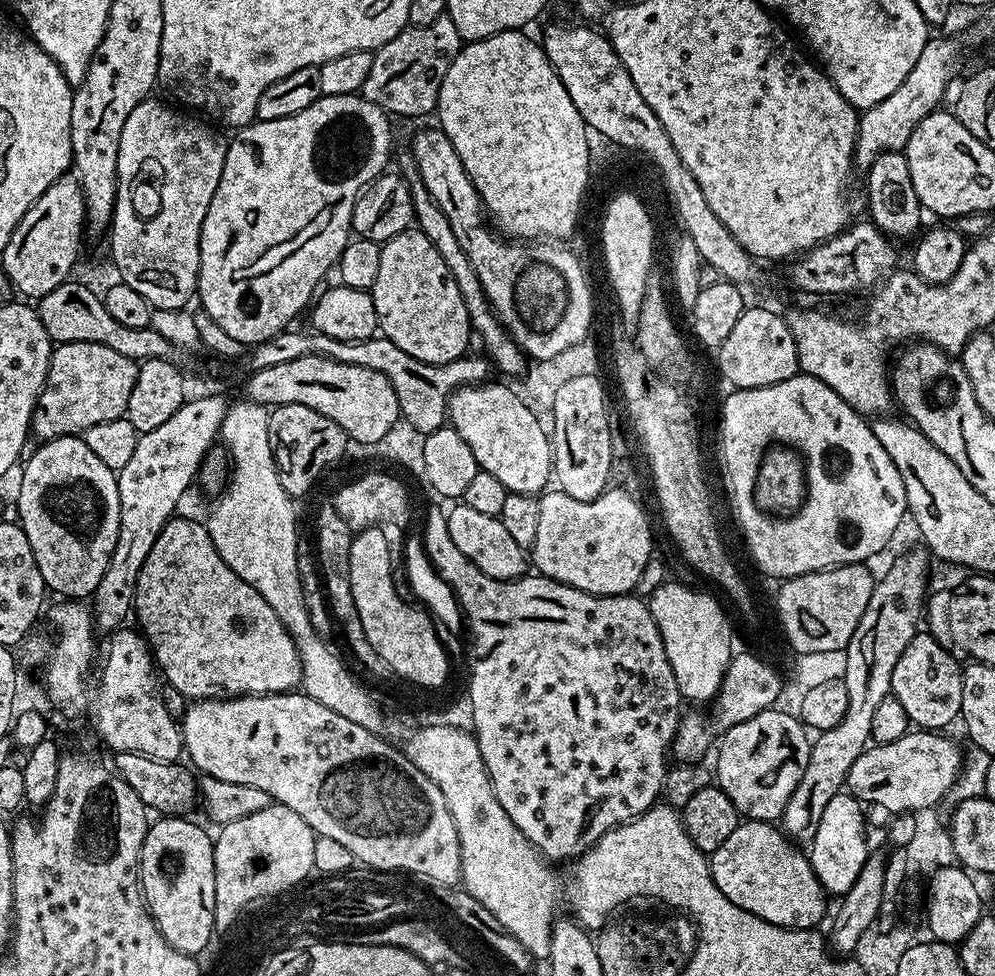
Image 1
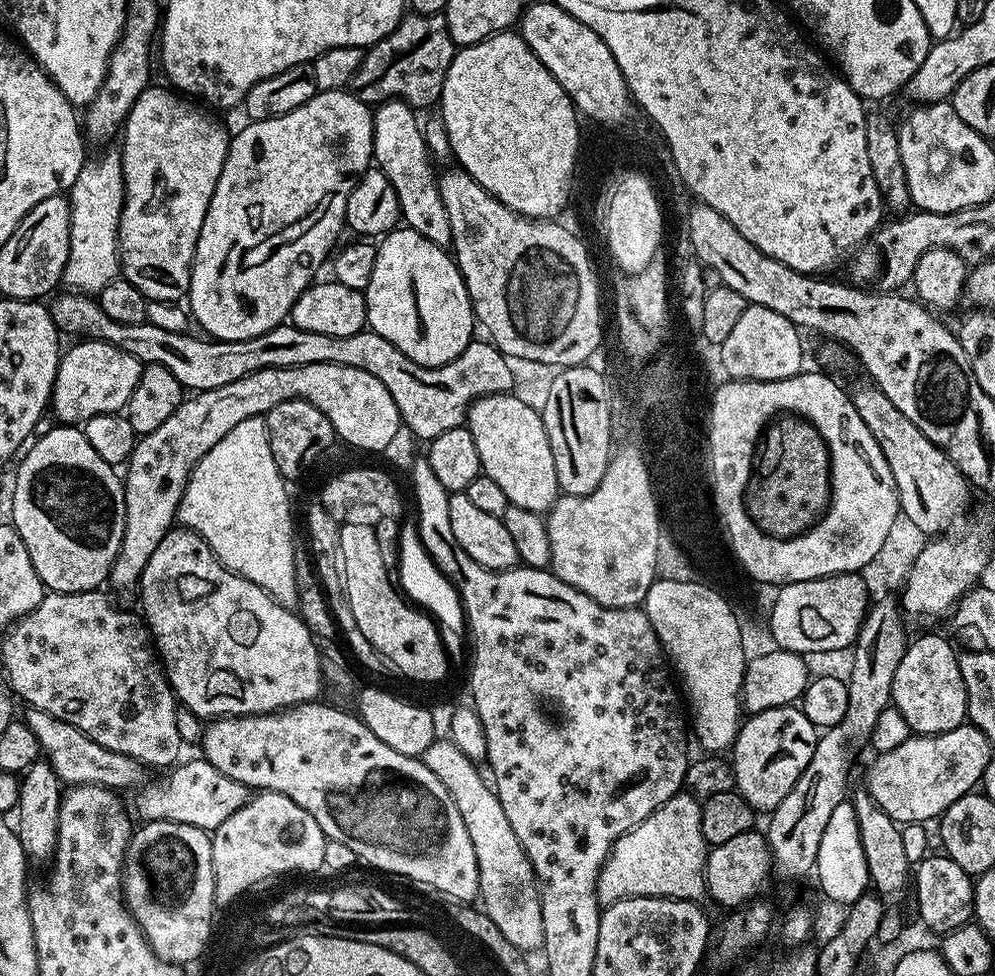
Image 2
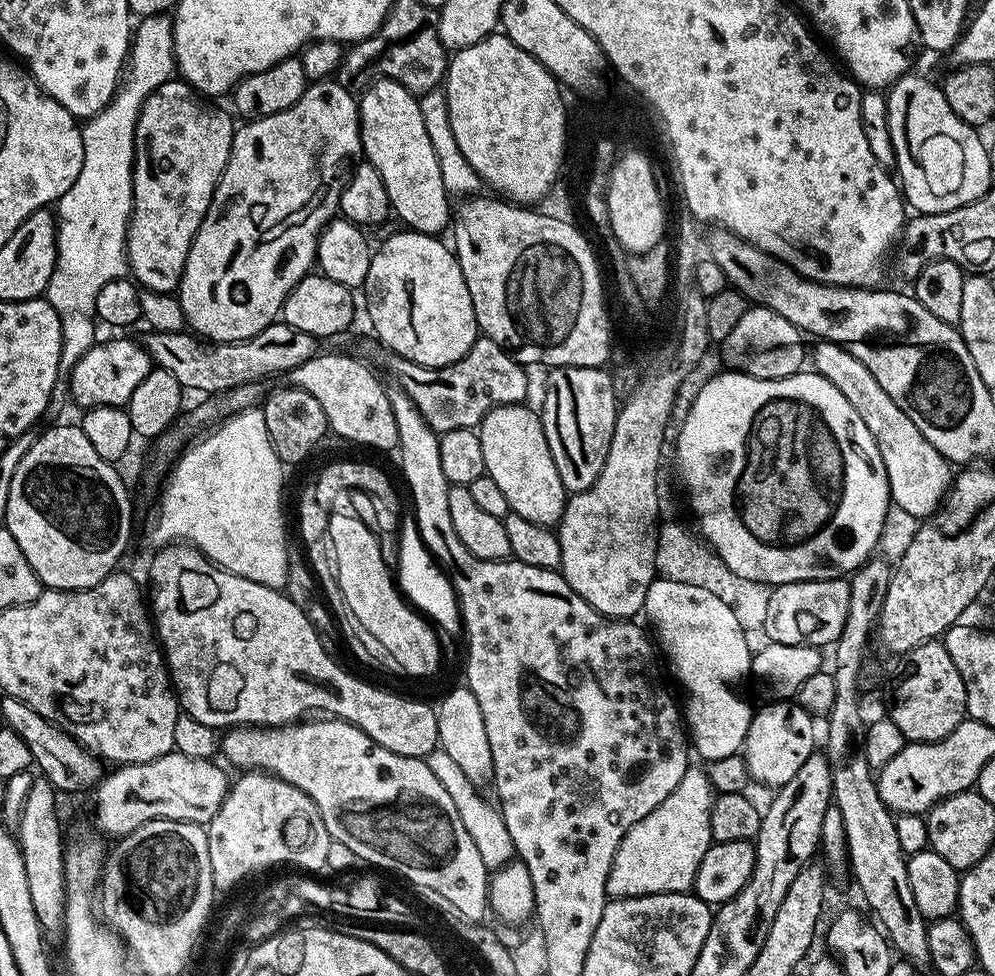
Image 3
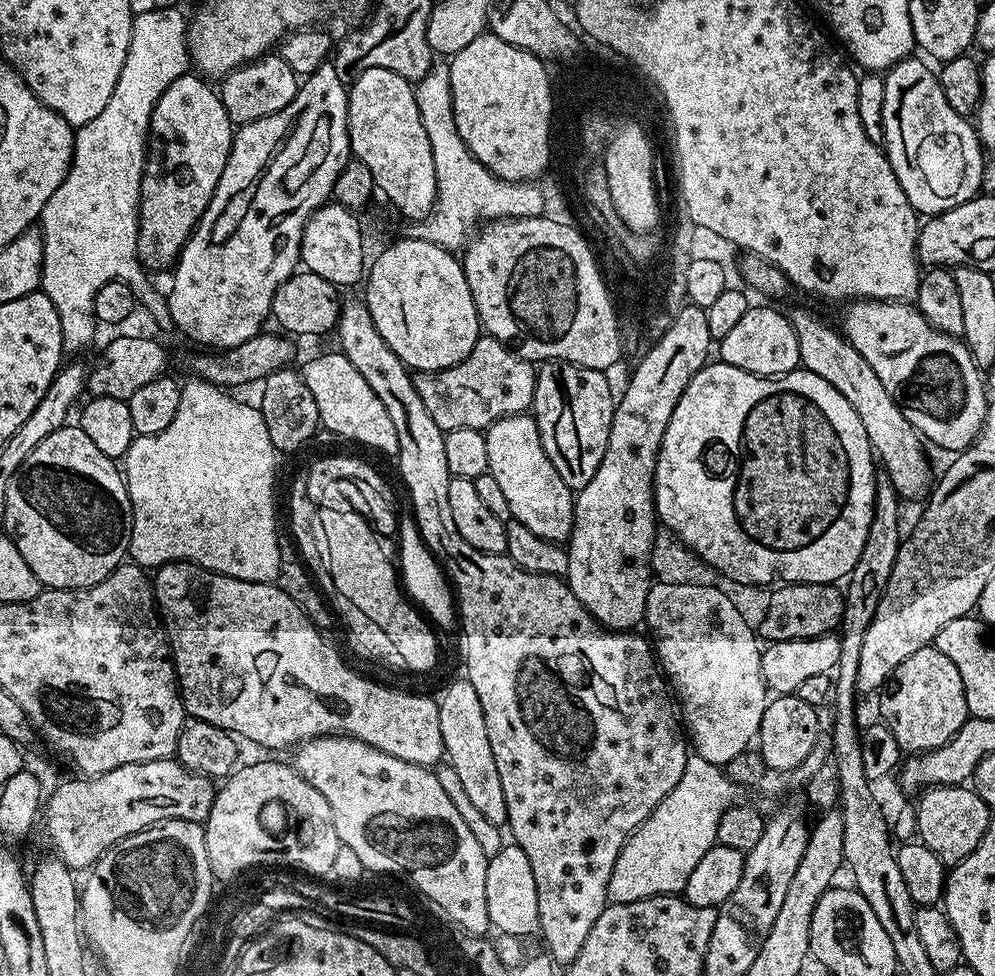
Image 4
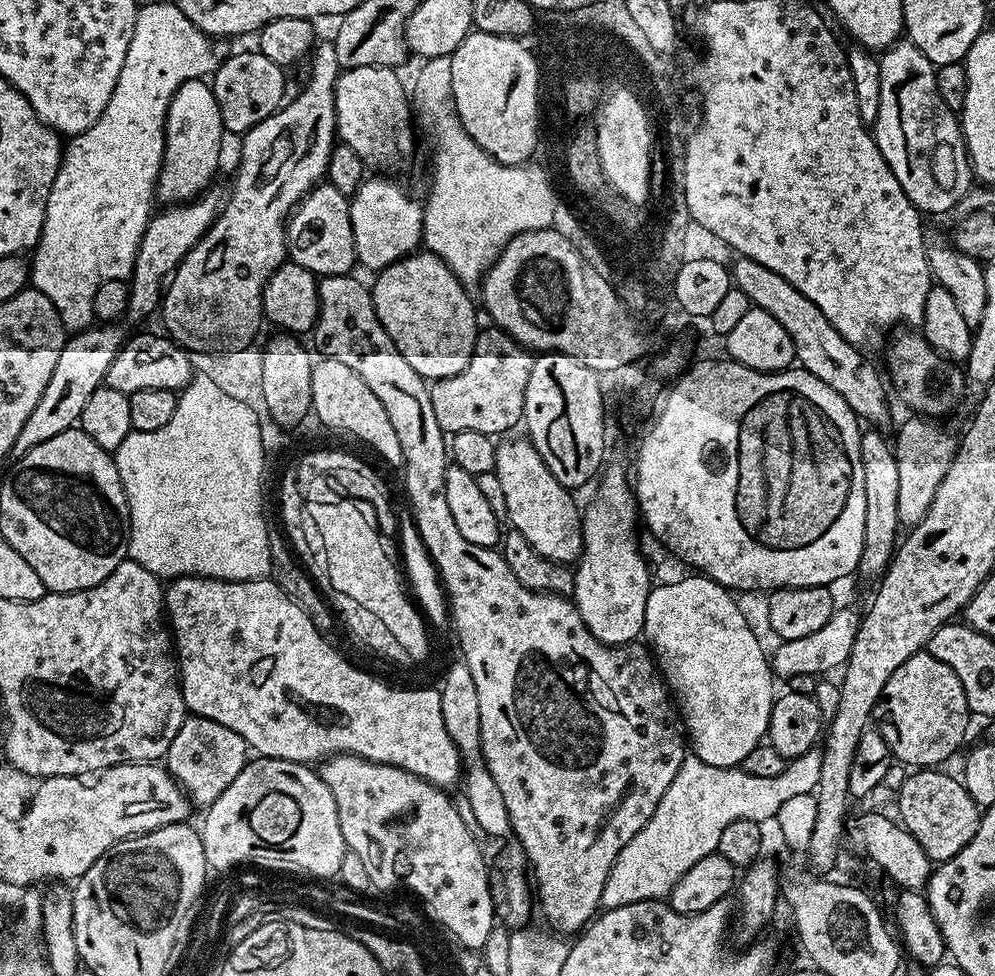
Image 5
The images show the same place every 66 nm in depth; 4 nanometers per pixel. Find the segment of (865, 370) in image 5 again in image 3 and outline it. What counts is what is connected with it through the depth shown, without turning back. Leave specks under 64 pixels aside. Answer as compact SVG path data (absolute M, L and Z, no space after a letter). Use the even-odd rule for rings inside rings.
M817 343L817 348L810 352L810 364L820 375L825 376L838 390L842 390L846 402L854 406L858 418L866 422L866 430L874 434L874 442L878 446L878 454L882 454L882 466L886 466L888 488L892 491L891 503L897 504L907 513L919 518L927 518L936 511L948 495L954 479L953 469L949 461L944 459L926 438L922 438L922 430L902 414L898 402L878 386L878 378L847 352L841 344Z

